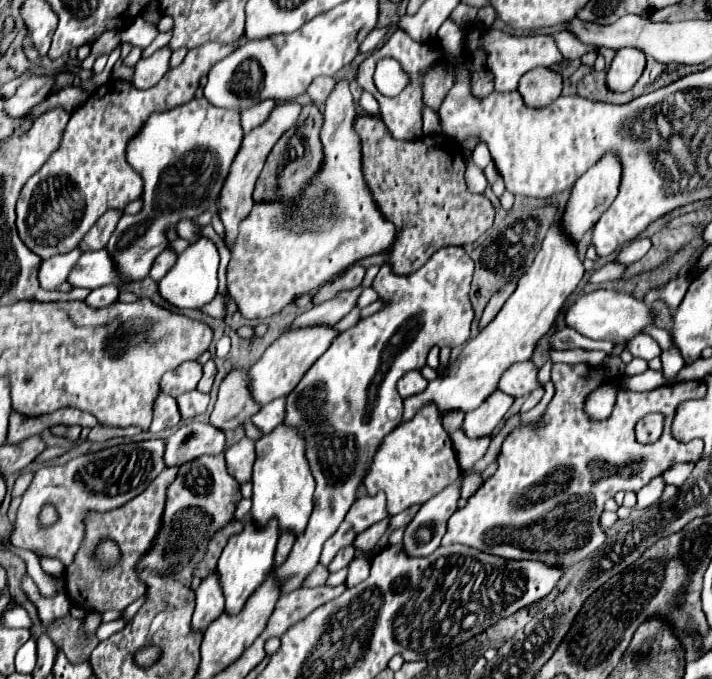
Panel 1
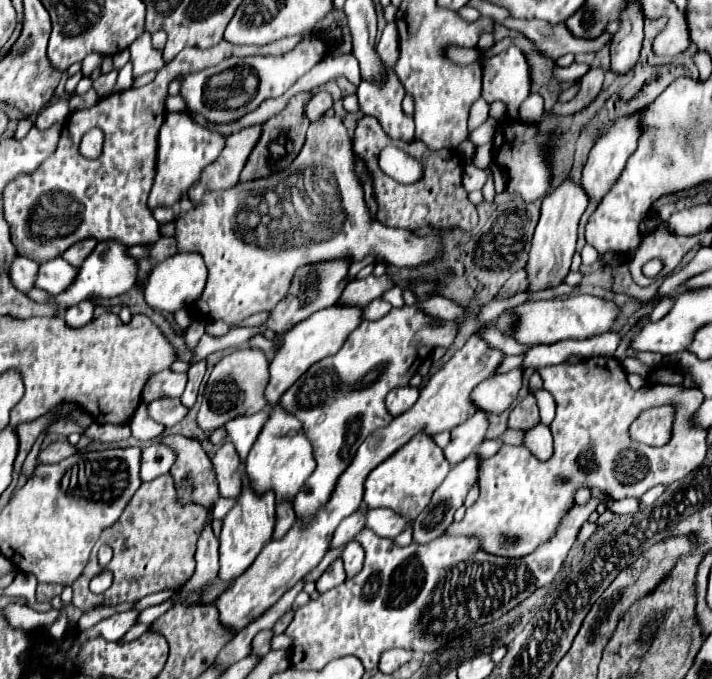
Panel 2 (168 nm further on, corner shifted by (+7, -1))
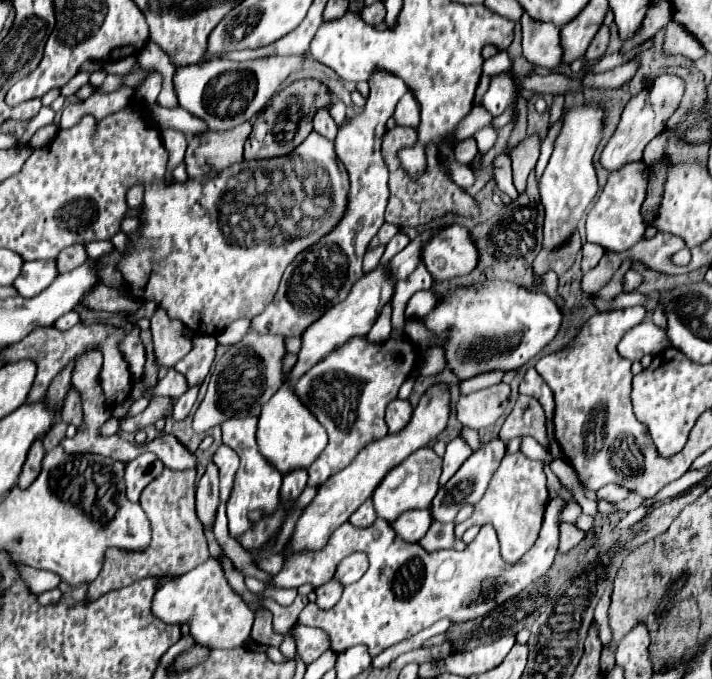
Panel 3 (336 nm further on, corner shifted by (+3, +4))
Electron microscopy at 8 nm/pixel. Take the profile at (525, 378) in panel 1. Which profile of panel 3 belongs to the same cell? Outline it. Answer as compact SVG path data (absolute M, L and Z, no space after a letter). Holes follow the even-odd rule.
M497 383L487 389L463 395L457 401L457 419L463 423L463 427L475 431L489 427L503 415L509 395L511 387L507 383Z

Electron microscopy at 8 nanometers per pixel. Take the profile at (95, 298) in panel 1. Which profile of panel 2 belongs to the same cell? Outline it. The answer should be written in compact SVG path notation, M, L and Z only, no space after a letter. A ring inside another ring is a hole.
M85 300L77 306L71 306L65 312L65 324L71 326L71 328L81 328L87 322L91 322L91 318L93 318L93 304L89 300Z

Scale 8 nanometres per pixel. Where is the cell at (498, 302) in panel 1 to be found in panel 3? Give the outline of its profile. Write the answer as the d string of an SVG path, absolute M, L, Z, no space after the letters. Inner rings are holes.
M575 233L563 247L555 249L555 251L539 251L539 255L533 261L533 273L535 277L543 277L547 271L555 271L557 275L563 275L571 269L571 265L575 263L577 255L581 251L581 239Z

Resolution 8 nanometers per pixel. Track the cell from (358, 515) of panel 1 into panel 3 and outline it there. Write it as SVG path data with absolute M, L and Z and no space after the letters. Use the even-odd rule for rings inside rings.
M421 509L421 511L405 511L401 513L391 527L395 529L395 533L405 539L405 541L419 541L425 535L425 529L429 529L431 525L431 513L429 509Z

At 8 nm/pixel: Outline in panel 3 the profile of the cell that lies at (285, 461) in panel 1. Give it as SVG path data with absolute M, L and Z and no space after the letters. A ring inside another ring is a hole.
M283 383L265 409L259 415L257 427L257 447L259 453L279 469L281 475L287 475L293 469L309 469L309 465L323 453L327 445L327 433L323 425L305 409L299 397L293 391L293 383Z

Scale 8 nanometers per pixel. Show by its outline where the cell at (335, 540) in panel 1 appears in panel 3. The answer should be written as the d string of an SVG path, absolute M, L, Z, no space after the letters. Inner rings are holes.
M367 499L367 501L349 517L349 523L355 525L355 527L369 527L375 519L377 519L377 515L375 515L373 503L371 503L371 499Z

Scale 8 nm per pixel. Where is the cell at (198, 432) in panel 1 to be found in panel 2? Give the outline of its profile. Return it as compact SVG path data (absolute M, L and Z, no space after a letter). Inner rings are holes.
M153 442L151 446L141 448L141 482L151 482L157 476L163 476L169 472L171 464L175 462L175 454L171 448Z

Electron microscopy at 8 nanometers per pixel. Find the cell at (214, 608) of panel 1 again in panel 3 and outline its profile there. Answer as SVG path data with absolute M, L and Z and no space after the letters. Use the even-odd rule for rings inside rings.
M209 463L205 475L197 481L197 517L205 527L211 527L215 523L217 505L219 505L219 477L215 463Z

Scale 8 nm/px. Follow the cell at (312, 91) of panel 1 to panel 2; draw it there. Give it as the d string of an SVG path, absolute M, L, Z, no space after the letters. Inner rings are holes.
M317 92L313 94L311 102L307 104L307 116L311 122L317 122L321 116L327 114L327 110L333 106L333 100L327 92Z

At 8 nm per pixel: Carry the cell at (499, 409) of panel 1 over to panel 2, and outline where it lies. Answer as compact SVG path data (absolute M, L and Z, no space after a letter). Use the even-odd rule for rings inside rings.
M479 410L469 420L451 430L451 442L443 450L445 460L453 466L465 460L485 440L485 432L487 432L487 414Z

